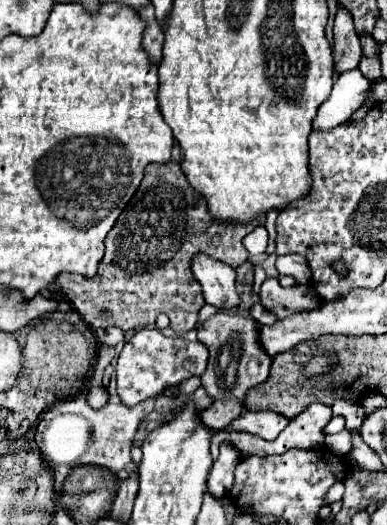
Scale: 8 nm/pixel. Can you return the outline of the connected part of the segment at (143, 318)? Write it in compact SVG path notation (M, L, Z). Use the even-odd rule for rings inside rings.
M177 146L177 150L173 150L173 156L169 162L147 164L139 190L135 192L129 206L121 212L115 226L111 228L111 232L105 238L105 256L99 262L97 274L87 278L87 276L63 272L55 278L55 286L73 304L73 308L83 316L83 320L93 328L117 326L123 332L131 332L139 326L155 326L157 316L167 314L171 320L171 330L177 336L185 336L187 332L195 330L199 308L205 304L201 286L189 268L191 256L197 252L205 252L211 258L225 262L231 268L237 268L249 258L249 252L243 246L243 238L255 226L257 226L255 222L249 222L245 226L215 222L209 216L205 200L191 188L191 184L187 182L183 170L179 166L179 146Z

